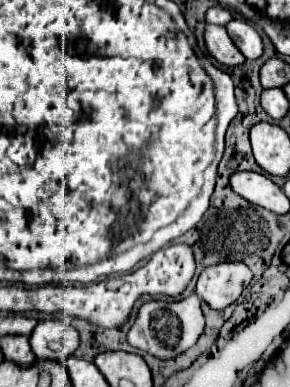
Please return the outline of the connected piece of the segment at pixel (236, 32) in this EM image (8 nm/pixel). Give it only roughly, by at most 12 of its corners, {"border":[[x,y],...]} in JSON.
{"border":[[244,19],[226,25],[228,35],[250,61],[264,53],[262,37]]}

